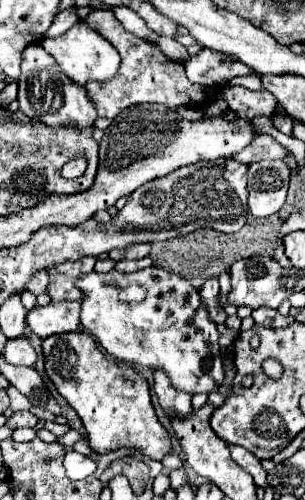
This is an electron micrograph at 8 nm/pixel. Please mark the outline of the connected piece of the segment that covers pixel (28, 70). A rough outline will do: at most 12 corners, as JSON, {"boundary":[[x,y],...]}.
{"boundary":[[38,42],[22,54],[20,110],[48,126],[98,118]]}

